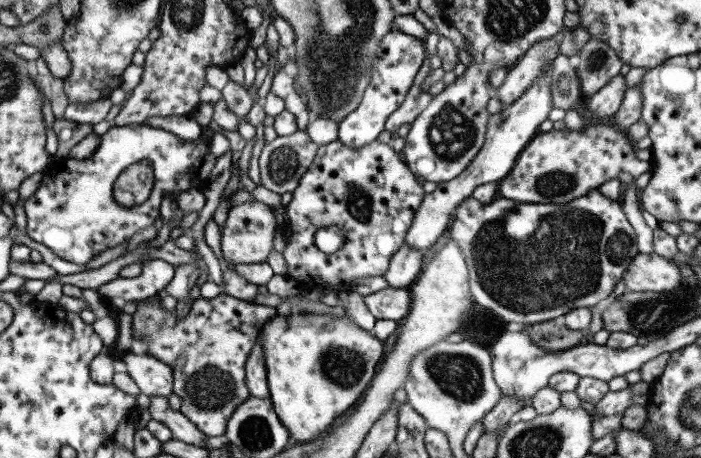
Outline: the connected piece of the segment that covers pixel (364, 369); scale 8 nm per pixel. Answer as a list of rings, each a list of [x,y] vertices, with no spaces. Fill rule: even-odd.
[[[313,313],[273,315],[260,326],[258,340],[263,351],[269,400],[280,423],[295,442],[309,442],[325,434],[333,418],[337,421],[351,410],[382,360],[382,341],[355,325],[349,318]]]

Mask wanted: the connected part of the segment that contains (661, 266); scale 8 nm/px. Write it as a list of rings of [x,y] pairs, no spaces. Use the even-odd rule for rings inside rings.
[[[636,253],[621,279],[627,292],[673,293],[682,284],[677,266],[653,253]]]

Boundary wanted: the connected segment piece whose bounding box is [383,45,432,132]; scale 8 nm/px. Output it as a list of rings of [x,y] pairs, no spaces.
[[[424,45],[423,49],[423,62],[421,63],[421,68],[417,71],[411,88],[405,95],[405,98],[403,98],[403,102],[399,104],[399,108],[393,110],[393,112],[387,116],[387,120],[385,120],[385,124],[383,124],[385,126],[385,128],[383,128],[384,131],[396,131],[400,125],[405,123],[410,124],[432,99],[432,96],[422,94],[421,90],[419,90],[420,84],[430,72],[429,62],[431,56],[427,56]]]

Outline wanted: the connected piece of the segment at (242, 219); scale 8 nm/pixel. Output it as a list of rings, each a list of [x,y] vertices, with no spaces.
[[[258,200],[245,201],[229,207],[225,222],[220,228],[220,249],[225,262],[234,264],[266,262],[267,254],[272,249],[274,230],[278,227],[274,223],[272,211],[269,206]]]

